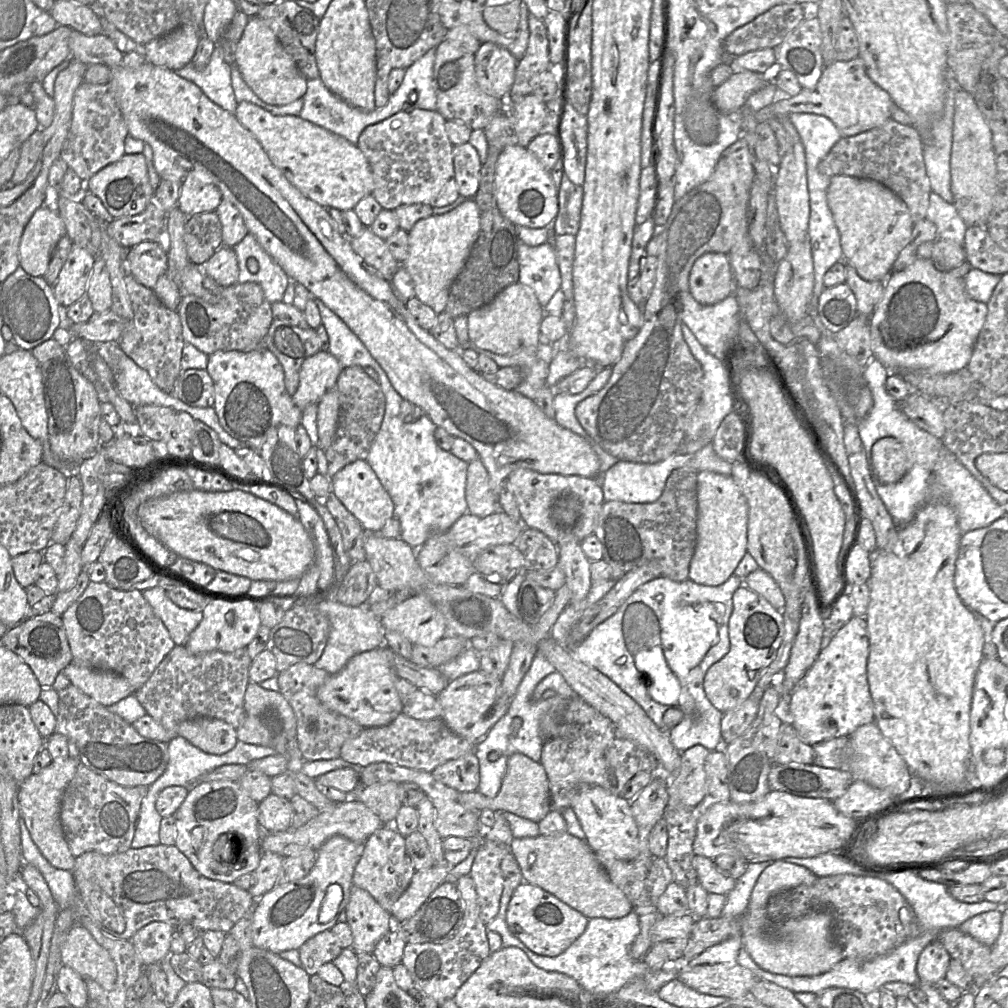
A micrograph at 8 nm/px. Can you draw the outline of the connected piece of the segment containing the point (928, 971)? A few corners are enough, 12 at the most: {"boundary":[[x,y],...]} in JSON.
{"boundary":[[939,941],[921,952],[919,981],[946,978],[951,956]]}

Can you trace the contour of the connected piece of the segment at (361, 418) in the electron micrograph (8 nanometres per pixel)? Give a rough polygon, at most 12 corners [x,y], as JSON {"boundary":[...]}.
{"boundary":[[361,366],[342,370],[327,477],[366,460],[386,400]]}

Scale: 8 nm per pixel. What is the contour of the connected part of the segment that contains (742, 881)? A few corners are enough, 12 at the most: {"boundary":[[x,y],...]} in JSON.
{"boundary":[[774,861],[748,863],[721,915],[742,917],[761,872]]}

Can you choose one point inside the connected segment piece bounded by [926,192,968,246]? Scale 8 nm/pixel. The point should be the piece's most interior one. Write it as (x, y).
(950, 226)

